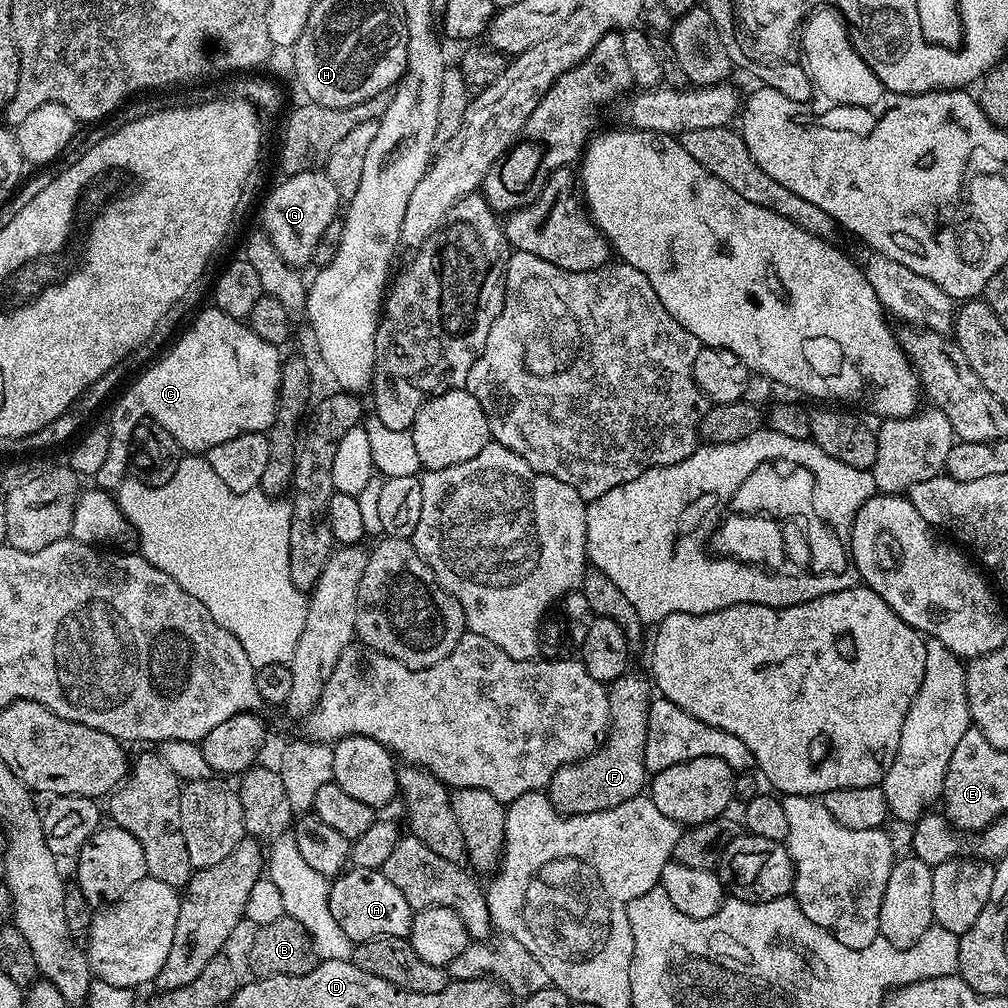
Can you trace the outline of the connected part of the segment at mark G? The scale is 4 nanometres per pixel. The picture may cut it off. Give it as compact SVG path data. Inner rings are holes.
M313 170L284 176L281 184L264 200L264 225L262 231L274 242L274 250L295 268L303 269L312 264L314 246L318 238L326 234L326 226L341 215L342 201L334 182L330 182L327 171Z

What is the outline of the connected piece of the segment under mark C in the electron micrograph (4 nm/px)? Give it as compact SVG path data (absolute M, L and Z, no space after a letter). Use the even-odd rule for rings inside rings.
M208 306L208 309L206 309L205 312L198 313L196 316L196 321L194 321L193 324L190 325L189 328L186 329L185 332L181 334L180 341L178 341L177 344L174 345L173 348L170 349L169 352L166 353L165 356L162 357L161 360L157 362L157 364L150 365L149 368L146 369L145 372L141 374L140 384L134 385L132 388L132 392L126 393L124 396L124 400L118 401L117 404L113 406L112 417L110 417L109 420L106 421L106 427L108 429L108 433L110 434L110 451L107 452L106 459L104 459L104 461L102 462L102 466L100 467L100 469L98 469L98 474L94 478L95 487L101 490L115 490L120 487L121 480L125 479L125 476L126 476L126 472L124 472L124 466L126 470L126 465L129 463L129 460L130 460L130 441L132 439L132 431L134 430L134 426L142 418L156 420L162 426L166 426L166 430L170 430L170 434L174 434L174 438L177 440L177 442L180 443L181 449L183 449L183 451L188 454L206 454L214 446L218 446L218 442L226 442L230 438L238 438L239 436L241 436L242 434L246 434L247 432L267 433L268 428L272 425L272 423L274 422L274 418L276 417L276 404L280 400L280 366L282 363L282 355L280 356L280 352L281 352L281 349L277 347L277 345L271 344L270 342L266 342L262 338L258 338L258 334L254 334L254 330L248 327L245 321L235 320L234 318L230 318L230 314L222 314L222 310L218 310L214 306Z

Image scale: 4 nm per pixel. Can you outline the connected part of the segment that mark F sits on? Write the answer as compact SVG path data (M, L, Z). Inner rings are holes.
M629 670L607 685L610 723L604 743L583 760L575 760L559 768L548 783L546 791L549 802L566 816L610 810L614 806L622 806L622 802L630 802L630 798L645 791L650 776L644 768L646 726L648 707L652 704L654 692L649 681L635 676L634 672Z

